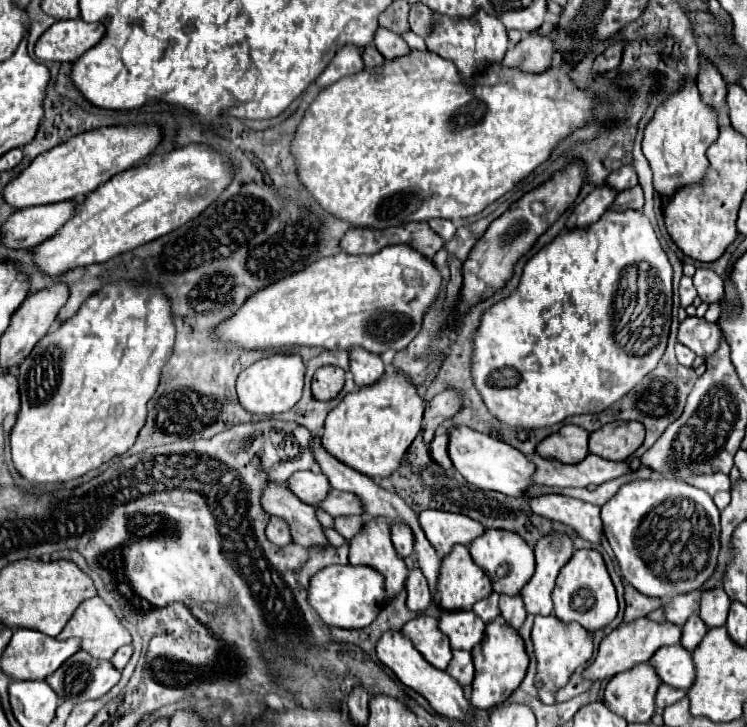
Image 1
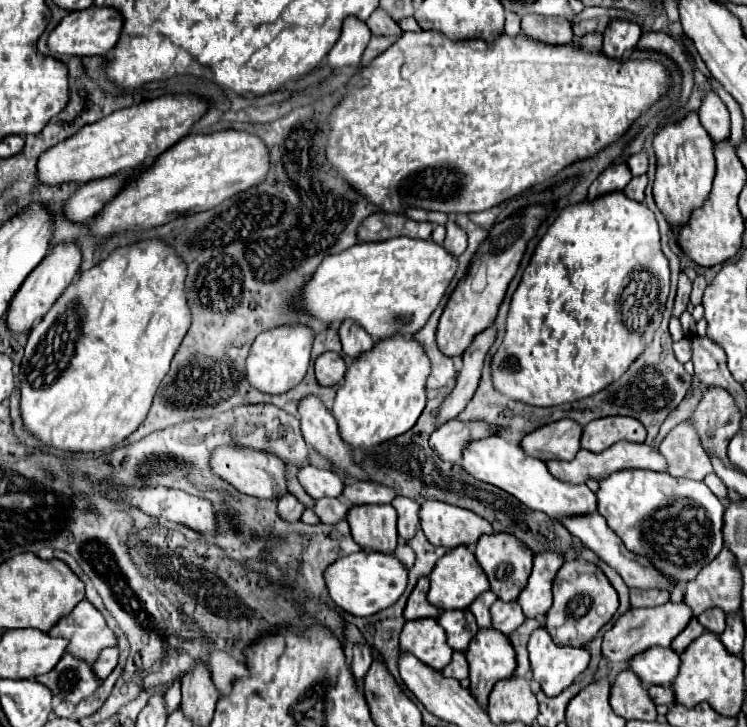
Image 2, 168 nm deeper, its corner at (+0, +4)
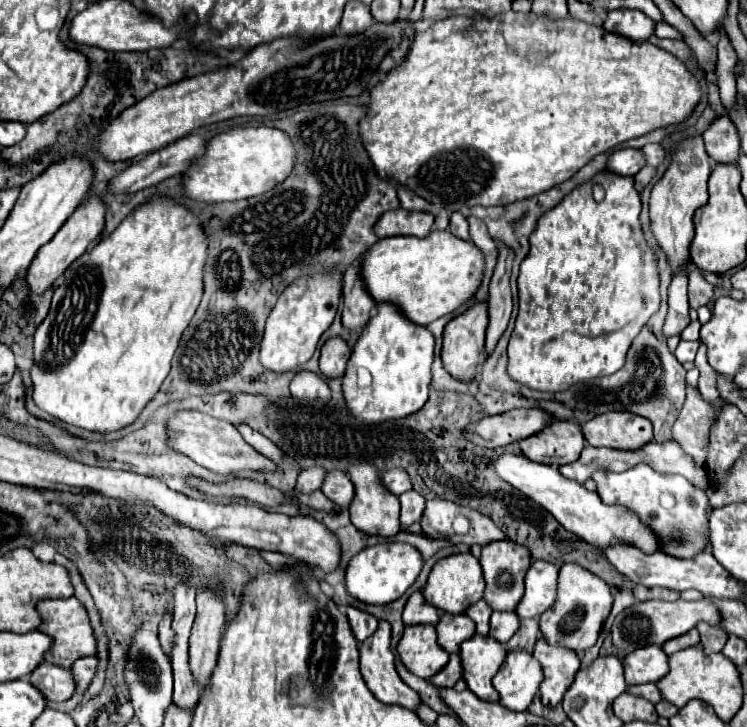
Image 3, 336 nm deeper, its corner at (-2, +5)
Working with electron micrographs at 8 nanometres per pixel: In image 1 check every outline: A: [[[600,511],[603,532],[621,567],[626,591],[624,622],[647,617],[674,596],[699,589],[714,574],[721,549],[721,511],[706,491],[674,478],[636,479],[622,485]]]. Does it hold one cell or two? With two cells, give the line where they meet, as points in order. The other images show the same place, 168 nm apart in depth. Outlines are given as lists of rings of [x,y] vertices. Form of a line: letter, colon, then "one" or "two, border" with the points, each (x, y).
A: two, border (621, 576), (640, 592), (648, 596), (661, 598), (664, 602)

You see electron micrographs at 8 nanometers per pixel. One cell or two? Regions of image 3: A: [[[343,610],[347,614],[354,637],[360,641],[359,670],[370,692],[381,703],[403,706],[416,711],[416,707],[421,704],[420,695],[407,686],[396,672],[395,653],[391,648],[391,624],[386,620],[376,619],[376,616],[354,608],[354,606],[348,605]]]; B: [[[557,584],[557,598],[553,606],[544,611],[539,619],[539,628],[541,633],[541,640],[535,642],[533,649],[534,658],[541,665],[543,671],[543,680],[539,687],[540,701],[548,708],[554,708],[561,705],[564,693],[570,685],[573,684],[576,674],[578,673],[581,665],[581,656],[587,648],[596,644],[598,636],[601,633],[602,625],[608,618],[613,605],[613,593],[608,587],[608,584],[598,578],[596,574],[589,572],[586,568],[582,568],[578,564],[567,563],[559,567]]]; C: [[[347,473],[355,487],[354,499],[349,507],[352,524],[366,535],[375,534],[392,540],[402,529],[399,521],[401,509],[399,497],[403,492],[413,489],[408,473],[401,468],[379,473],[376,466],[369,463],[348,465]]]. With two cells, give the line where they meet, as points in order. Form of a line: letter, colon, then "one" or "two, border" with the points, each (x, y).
A: two, border (379, 620), (374, 631), (360, 642)
B: two, border (541, 637), (552, 645), (568, 647), (580, 654)
C: two, border (381, 473), (381, 483), (391, 493), (399, 496)

